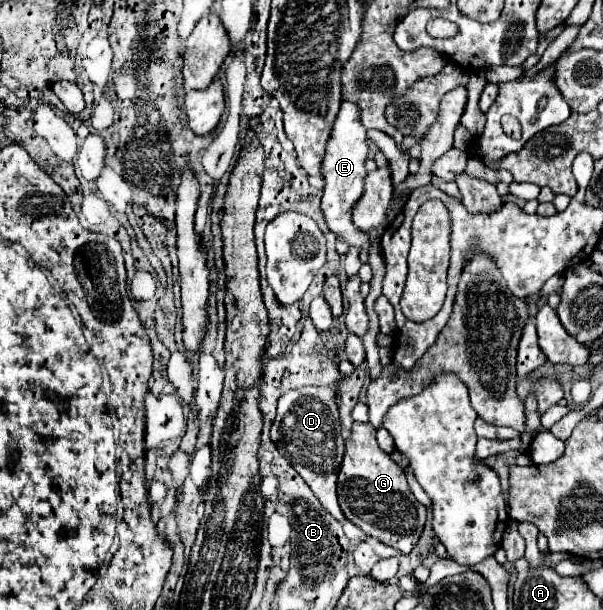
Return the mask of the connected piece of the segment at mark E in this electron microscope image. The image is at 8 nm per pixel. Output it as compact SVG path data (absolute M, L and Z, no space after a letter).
M342 101L338 117L334 121L330 139L326 143L326 155L322 161L322 177L324 177L324 197L322 197L322 211L326 217L326 223L332 233L340 235L348 247L364 249L370 245L370 239L364 231L360 231L352 223L352 211L354 205L360 201L364 193L364 179L368 175L366 171L366 159L368 159L368 137L366 127L360 121L360 107L352 101Z

